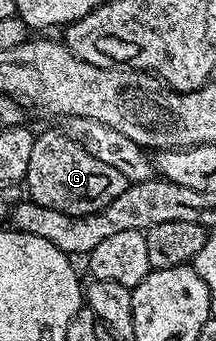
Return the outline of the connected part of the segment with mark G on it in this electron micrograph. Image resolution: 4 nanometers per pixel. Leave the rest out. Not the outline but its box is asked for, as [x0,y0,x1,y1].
[23,133,126,218]

